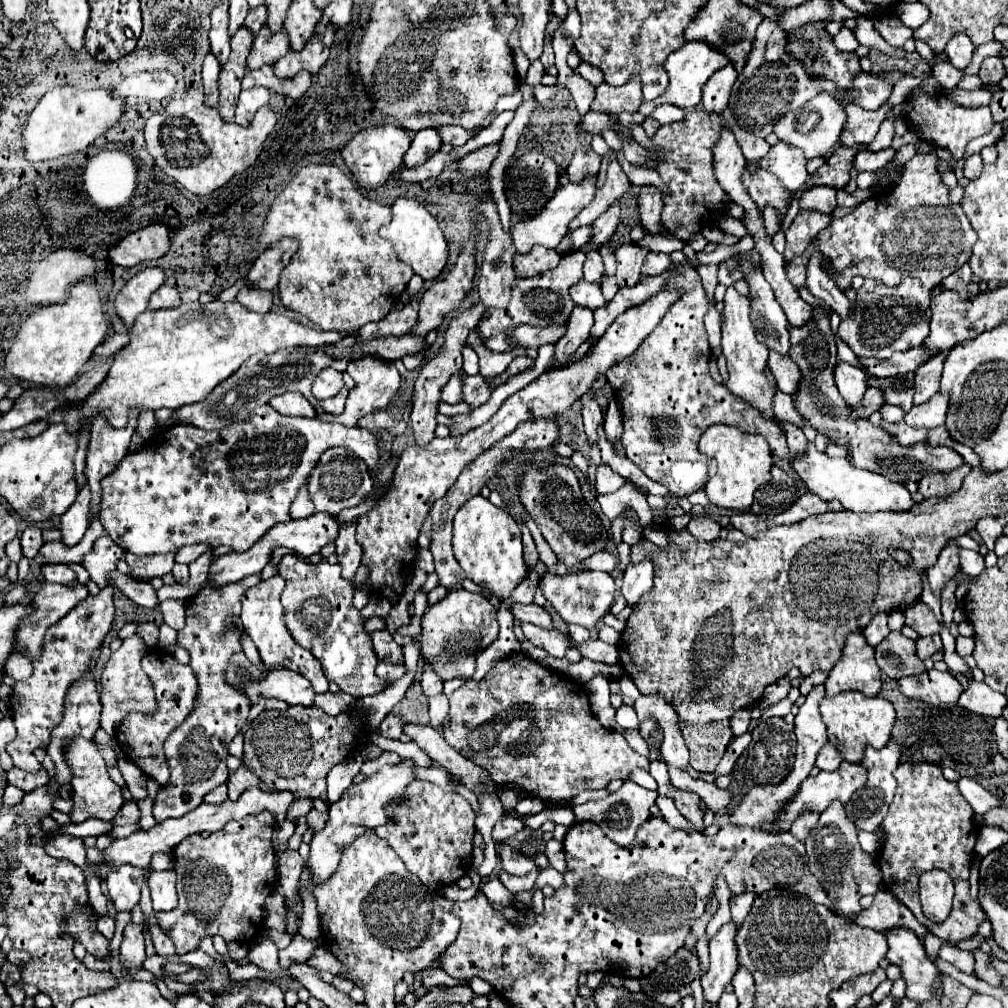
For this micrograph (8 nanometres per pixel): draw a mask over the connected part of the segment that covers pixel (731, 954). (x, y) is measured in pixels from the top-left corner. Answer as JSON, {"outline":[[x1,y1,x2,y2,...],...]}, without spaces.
{"outline":[[733,921,723,925,717,935,709,941,711,951,711,969,703,977,703,993,709,1003,717,1003,727,983,731,983,731,977,735,975,739,961,737,961,737,945,735,945,735,933,737,927]]}

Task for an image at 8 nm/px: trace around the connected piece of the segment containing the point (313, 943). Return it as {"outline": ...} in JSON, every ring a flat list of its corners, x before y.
{"outline":[[297,935,297,937,293,937,291,945,279,953,279,963,285,969,293,961,307,961,321,945,323,943,321,943,319,937,317,939,305,939,303,935]]}

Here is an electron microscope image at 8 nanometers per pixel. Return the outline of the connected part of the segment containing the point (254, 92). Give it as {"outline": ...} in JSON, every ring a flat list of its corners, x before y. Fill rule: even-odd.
{"outline":[[253,87,253,89,241,91,239,101,237,101,235,121,239,125,247,125,251,121,251,117,257,113,257,109,267,105,267,101,269,101,269,89,267,87]]}

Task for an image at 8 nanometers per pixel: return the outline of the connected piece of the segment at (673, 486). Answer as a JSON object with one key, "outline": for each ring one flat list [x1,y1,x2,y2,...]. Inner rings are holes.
{"outline":[[685,261,679,265,671,265,671,269,679,269,681,275,671,279,671,287,683,287,683,295,669,307,667,315,661,319,659,327,655,327,655,331,641,343,639,351,635,355,631,355,631,359,623,359,623,363,617,363,609,373,607,373,607,381,615,387,615,395,621,401,623,407,623,449,627,453,627,457,653,481,659,481,661,485,665,485,671,493,675,495,689,495,697,489,703,489,707,479,711,475,715,475,715,461,707,455,703,455,697,449,699,437,701,433,713,425,713,423,727,423,733,425,741,431,747,433,757,433,763,435,771,447,771,453,779,459,789,459,789,447,787,447,787,439,785,439,785,431,783,425,777,419,767,419,761,415,759,409,751,407,747,401,735,397,731,391,727,391,727,387,717,385,711,375,709,375,709,361,711,358,711,348,708,343,707,333,704,327,704,317,709,308,707,293,703,288,700,276,695,267,687,265],[635,431,657,431,657,445,635,445]]}

